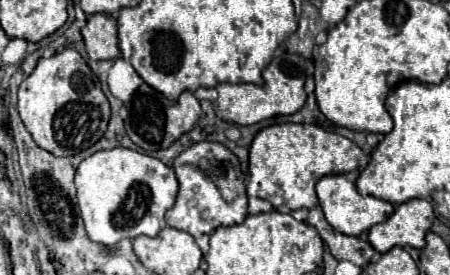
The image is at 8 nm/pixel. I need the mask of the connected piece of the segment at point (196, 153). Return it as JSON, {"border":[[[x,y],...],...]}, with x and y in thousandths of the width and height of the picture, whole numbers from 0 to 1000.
{"border":[[[436,516],[387,582],[387,625],[400,662],[387,756],[369,771],[369,815],[418,844],[422,858],[471,851],[484,822],[538,815],[551,785],[551,713],[529,575],[484,516]]]}

